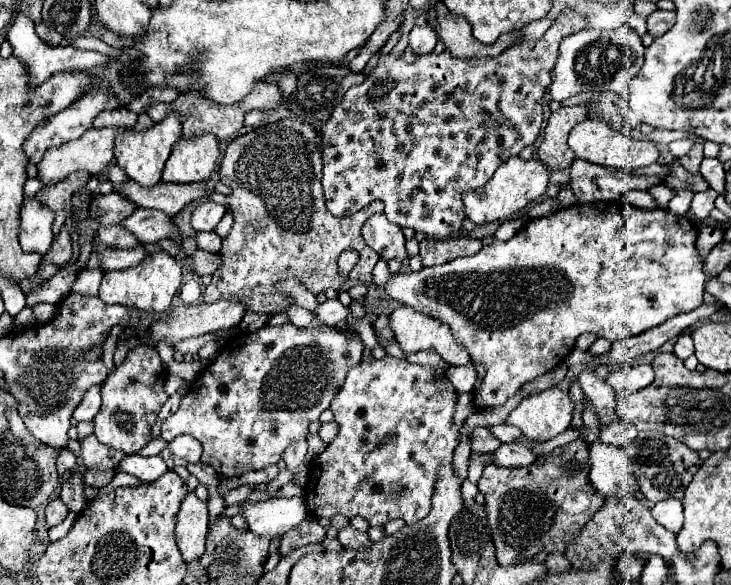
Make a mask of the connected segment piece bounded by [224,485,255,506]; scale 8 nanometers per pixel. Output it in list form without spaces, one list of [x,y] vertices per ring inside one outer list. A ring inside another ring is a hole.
[[[243,485],[240,488],[236,488],[236,490],[232,490],[228,496],[224,496],[224,502],[228,504],[228,506],[232,506],[232,504],[240,504],[240,502],[244,502],[247,500],[249,495],[254,491],[254,485]]]

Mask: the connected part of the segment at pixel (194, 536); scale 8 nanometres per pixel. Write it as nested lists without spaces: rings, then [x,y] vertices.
[[[190,492],[176,516],[176,544],[186,562],[198,560],[204,554],[208,534],[208,504]]]

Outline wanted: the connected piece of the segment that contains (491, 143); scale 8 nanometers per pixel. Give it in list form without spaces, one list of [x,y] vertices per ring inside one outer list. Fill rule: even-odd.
[[[566,8],[558,20],[546,30],[546,34],[540,40],[528,40],[522,38],[520,42],[514,42],[510,48],[506,48],[502,54],[492,56],[492,58],[456,58],[452,54],[448,54],[446,50],[442,54],[424,54],[424,56],[416,56],[414,62],[406,62],[402,56],[392,56],[386,54],[378,60],[376,68],[372,74],[368,74],[364,78],[362,84],[352,86],[342,102],[334,108],[332,116],[328,122],[324,122],[324,126],[320,128],[320,138],[322,138],[322,156],[324,156],[324,166],[322,166],[322,190],[324,190],[324,200],[326,200],[326,208],[330,214],[334,216],[352,216],[358,210],[362,210],[364,206],[368,206],[370,202],[382,200],[384,202],[384,214],[388,220],[392,220],[392,224],[400,226],[400,228],[412,228],[414,232],[422,232],[426,236],[436,236],[436,238],[448,238],[448,236],[456,236],[462,232],[462,222],[466,218],[464,212],[464,202],[462,196],[466,192],[472,192],[480,186],[486,184],[486,180],[492,178],[492,174],[498,170],[500,164],[504,164],[508,158],[518,156],[522,148],[534,144],[540,136],[540,128],[542,128],[542,98],[546,88],[550,86],[550,72],[554,68],[554,62],[558,58],[558,46],[562,42],[564,36],[570,36],[574,32],[580,32],[586,28],[586,18],[576,14],[572,8]]]

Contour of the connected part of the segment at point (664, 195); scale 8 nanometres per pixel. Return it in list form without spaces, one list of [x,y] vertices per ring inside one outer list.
[[[656,184],[656,186],[648,188],[648,192],[660,202],[660,208],[666,208],[670,198],[672,198],[672,190],[668,186],[664,186],[664,184]]]

